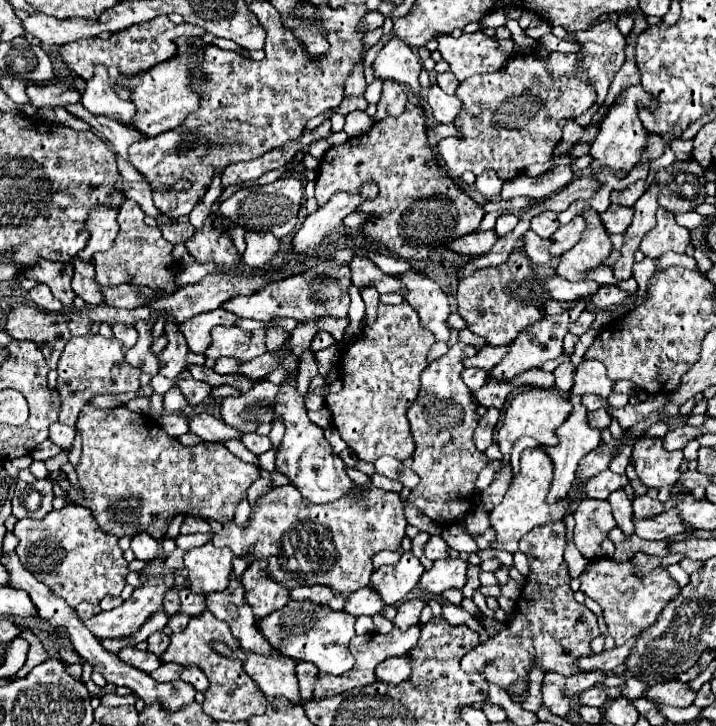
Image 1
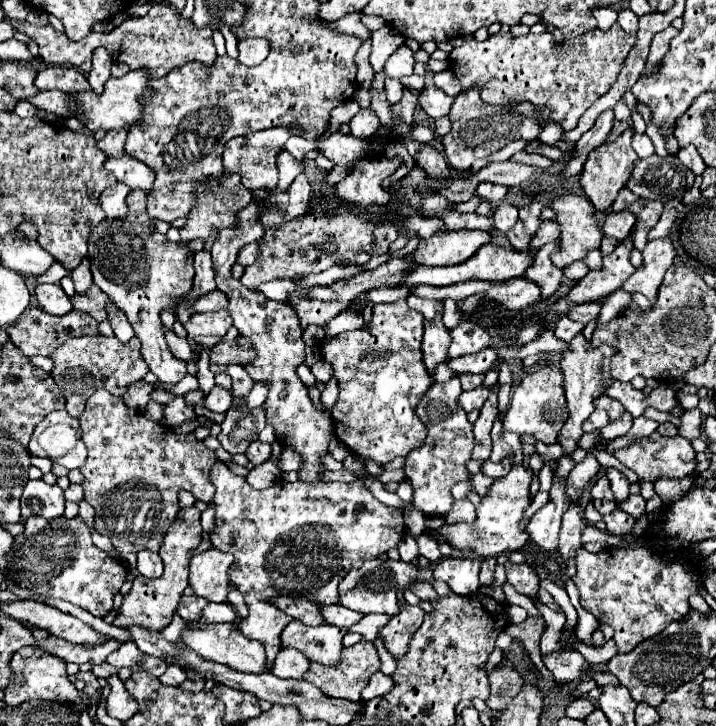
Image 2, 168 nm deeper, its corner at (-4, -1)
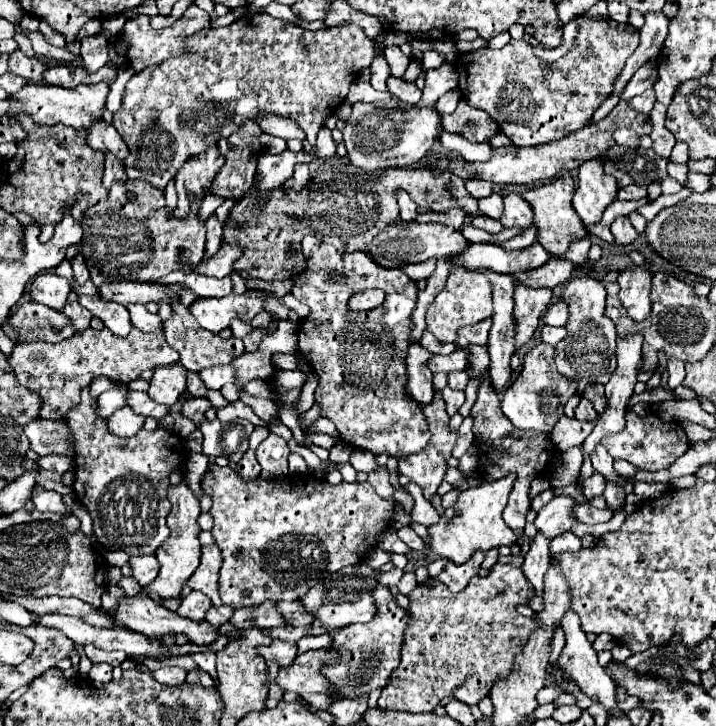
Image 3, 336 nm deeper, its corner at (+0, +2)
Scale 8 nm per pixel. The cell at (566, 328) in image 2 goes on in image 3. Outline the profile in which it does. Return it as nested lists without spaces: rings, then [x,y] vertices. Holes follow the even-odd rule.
[[[543,327],[541,329],[541,341],[549,343],[549,345],[557,345],[561,339],[565,337],[565,329],[563,327]]]

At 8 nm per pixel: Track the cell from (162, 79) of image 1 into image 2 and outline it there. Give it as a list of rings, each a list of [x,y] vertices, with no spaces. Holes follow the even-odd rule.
[[[139,68],[139,70],[127,72],[121,78],[109,78],[105,82],[105,92],[101,96],[95,92],[73,94],[81,106],[81,112],[77,114],[77,118],[83,120],[87,124],[87,128],[93,132],[97,132],[97,130],[121,130],[121,128],[129,130],[129,124],[137,124],[137,120],[141,120],[143,104],[139,100],[153,96],[151,80],[153,78],[149,76],[149,72],[145,72],[145,68]]]

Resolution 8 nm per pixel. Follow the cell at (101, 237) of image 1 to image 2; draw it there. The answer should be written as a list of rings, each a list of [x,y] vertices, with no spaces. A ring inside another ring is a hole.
[[[115,184],[113,188],[107,188],[103,194],[101,194],[101,208],[103,212],[107,214],[107,220],[123,220],[125,214],[127,214],[127,204],[125,204],[125,198],[127,194],[131,192],[129,186],[125,184]]]

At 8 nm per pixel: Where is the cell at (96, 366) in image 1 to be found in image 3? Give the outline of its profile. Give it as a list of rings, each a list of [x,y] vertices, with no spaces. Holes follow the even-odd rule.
[[[91,327],[85,331],[77,331],[73,337],[63,339],[59,343],[49,343],[49,341],[17,343],[9,355],[9,365],[17,381],[21,383],[21,387],[41,397],[39,417],[47,417],[47,419],[65,417],[67,411],[77,405],[81,391],[95,377],[107,377],[113,381],[129,383],[147,369],[171,365],[177,361],[179,361],[177,351],[169,347],[161,331],[143,333],[139,329],[133,329],[127,337],[117,337],[109,333],[109,329],[97,331]]]

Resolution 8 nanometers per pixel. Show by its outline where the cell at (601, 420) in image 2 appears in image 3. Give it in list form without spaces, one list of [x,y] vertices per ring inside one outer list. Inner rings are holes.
[[[581,399],[581,403],[575,407],[575,419],[579,419],[579,421],[591,421],[595,417],[597,417],[597,413],[593,409],[593,403],[587,401],[587,399]]]

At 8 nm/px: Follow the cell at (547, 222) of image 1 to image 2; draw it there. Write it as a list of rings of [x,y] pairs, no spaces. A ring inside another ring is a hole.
[[[545,220],[545,222],[539,226],[537,234],[533,236],[531,248],[533,248],[533,250],[539,250],[543,244],[553,242],[553,240],[559,240],[559,236],[561,236],[561,226],[557,224],[557,220]]]

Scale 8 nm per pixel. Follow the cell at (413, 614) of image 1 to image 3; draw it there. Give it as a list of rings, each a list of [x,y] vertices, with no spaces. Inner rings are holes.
[[[377,585],[377,589],[373,589],[373,603],[377,605],[373,621],[365,625],[349,625],[337,631],[333,635],[333,643],[327,647],[341,653],[341,661],[337,665],[325,665],[325,677],[333,689],[337,689],[337,697],[333,697],[333,701],[345,697],[361,697],[373,689],[385,687],[393,669],[399,665],[403,631],[409,625],[409,613],[397,605],[395,597],[385,585]]]

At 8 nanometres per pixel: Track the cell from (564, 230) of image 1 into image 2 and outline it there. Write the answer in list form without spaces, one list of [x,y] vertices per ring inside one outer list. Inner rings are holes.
[[[559,242],[545,244],[535,254],[533,264],[525,272],[525,278],[527,280],[533,280],[533,282],[537,282],[543,288],[541,290],[541,298],[549,298],[559,288],[559,284],[563,282],[563,270],[553,268],[553,262],[551,262],[551,254],[553,252],[559,252],[559,250],[561,250],[561,244]]]

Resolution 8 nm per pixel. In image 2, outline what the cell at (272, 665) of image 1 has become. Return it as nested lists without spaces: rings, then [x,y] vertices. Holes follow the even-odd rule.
[[[189,622],[185,634],[183,634],[183,642],[185,646],[189,646],[193,652],[197,652],[201,658],[211,660],[211,662],[219,662],[225,664],[233,670],[239,672],[253,672],[253,674],[261,674],[261,672],[271,672],[269,664],[267,664],[267,656],[265,656],[265,648],[261,642],[257,640],[249,640],[245,638],[239,630],[233,628],[233,624],[203,624],[203,626],[195,626]]]

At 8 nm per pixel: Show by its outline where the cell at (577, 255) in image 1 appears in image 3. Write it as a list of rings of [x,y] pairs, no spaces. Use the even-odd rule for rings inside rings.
[[[561,173],[561,177],[555,177],[553,181],[541,185],[541,187],[535,187],[535,189],[521,193],[523,199],[529,201],[529,205],[533,209],[533,225],[537,227],[537,241],[553,255],[565,253],[571,241],[587,235],[583,221],[579,219],[579,215],[571,207],[573,193],[575,193],[575,183],[573,183],[571,173]]]

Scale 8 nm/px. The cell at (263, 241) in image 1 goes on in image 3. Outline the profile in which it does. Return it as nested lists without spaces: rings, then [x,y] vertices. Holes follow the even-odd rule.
[[[221,245],[221,249],[209,257],[203,259],[201,263],[193,265],[193,271],[199,275],[207,275],[207,277],[217,277],[223,279],[233,271],[233,261],[237,261],[241,257],[241,247],[237,245]]]

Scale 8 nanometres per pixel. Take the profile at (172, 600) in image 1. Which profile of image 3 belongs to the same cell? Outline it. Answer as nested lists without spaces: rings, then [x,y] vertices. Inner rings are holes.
[[[191,591],[187,597],[183,597],[181,601],[181,607],[179,607],[179,615],[181,617],[189,617],[193,621],[203,621],[205,619],[205,613],[209,611],[211,607],[211,601],[199,593],[199,591]]]

